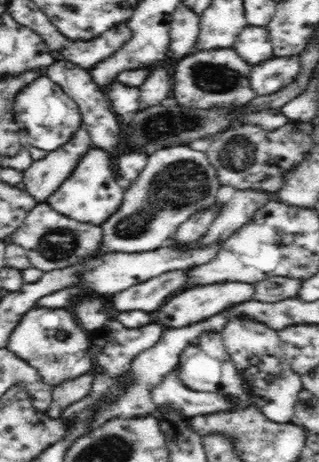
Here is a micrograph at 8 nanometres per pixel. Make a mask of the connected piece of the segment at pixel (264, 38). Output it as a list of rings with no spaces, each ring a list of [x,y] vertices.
[[[244,27],[233,46],[236,53],[251,65],[272,58],[272,40],[266,27]]]

